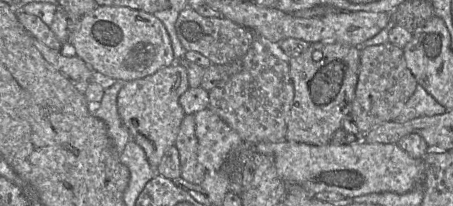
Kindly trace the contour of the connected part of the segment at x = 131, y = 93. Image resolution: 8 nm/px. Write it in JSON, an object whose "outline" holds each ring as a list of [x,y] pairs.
{"outline":[[[179,63],[158,70],[153,75],[127,82],[117,97],[118,113],[131,139],[145,152],[152,168],[156,169],[165,152],[175,144],[185,112],[179,98],[189,89],[187,70]]]}

